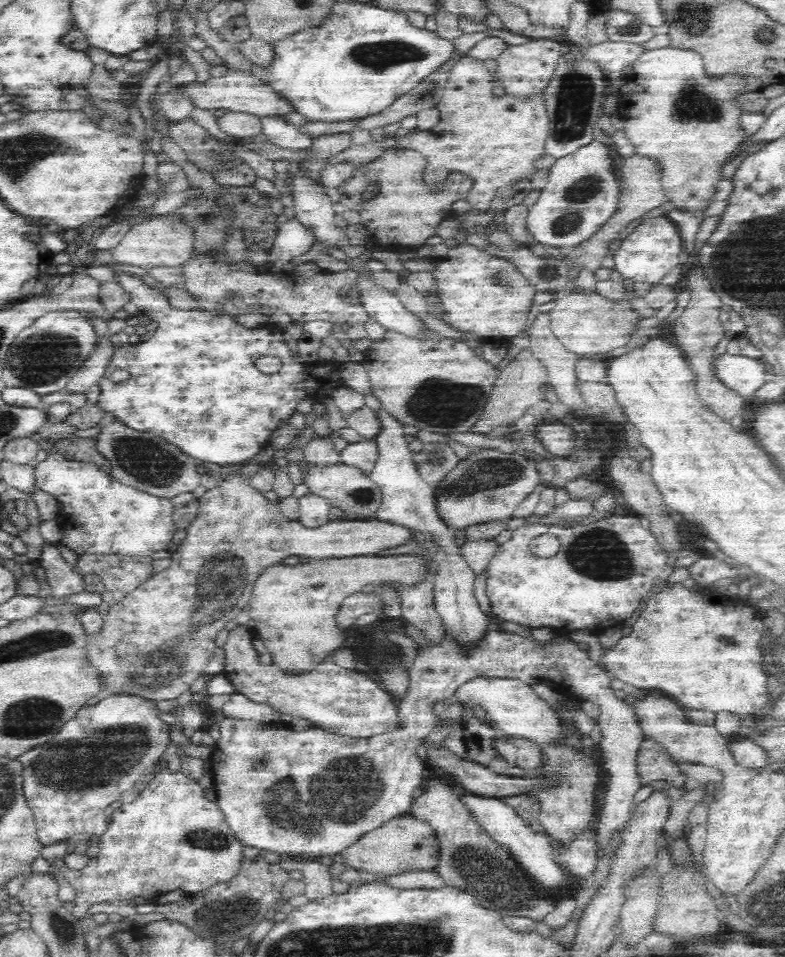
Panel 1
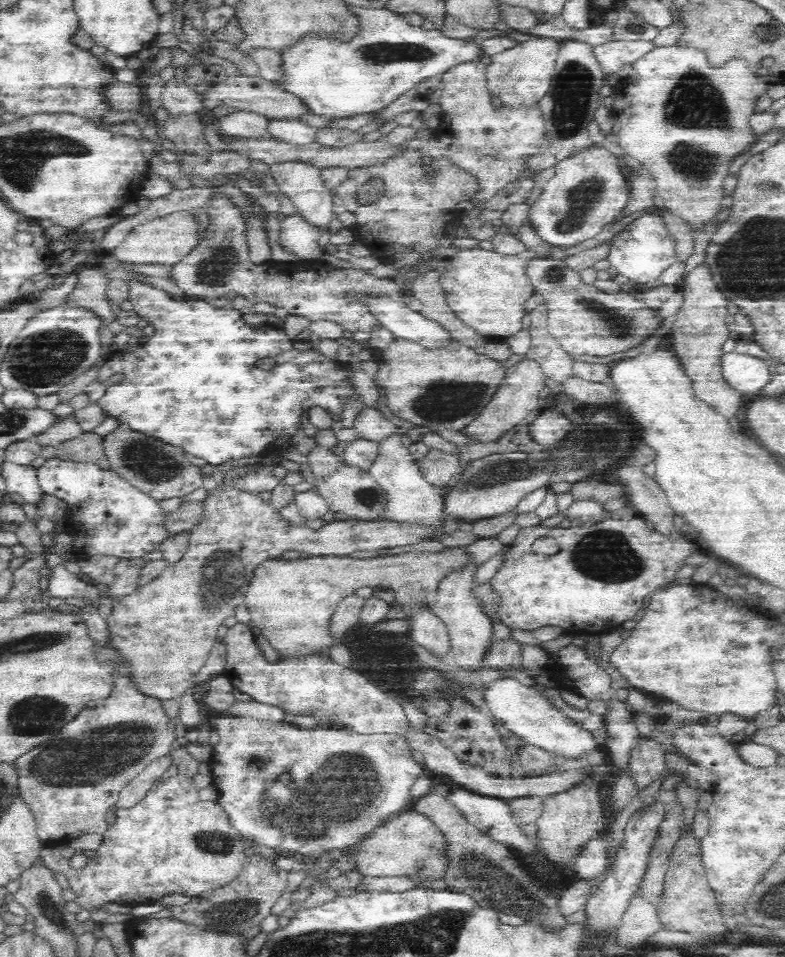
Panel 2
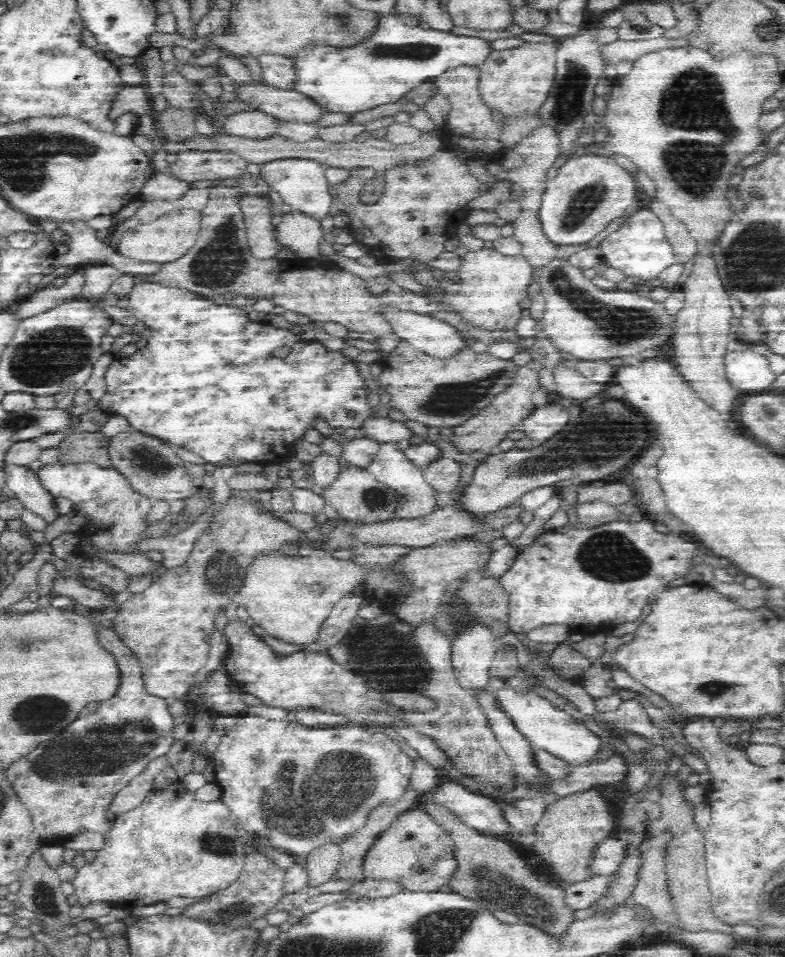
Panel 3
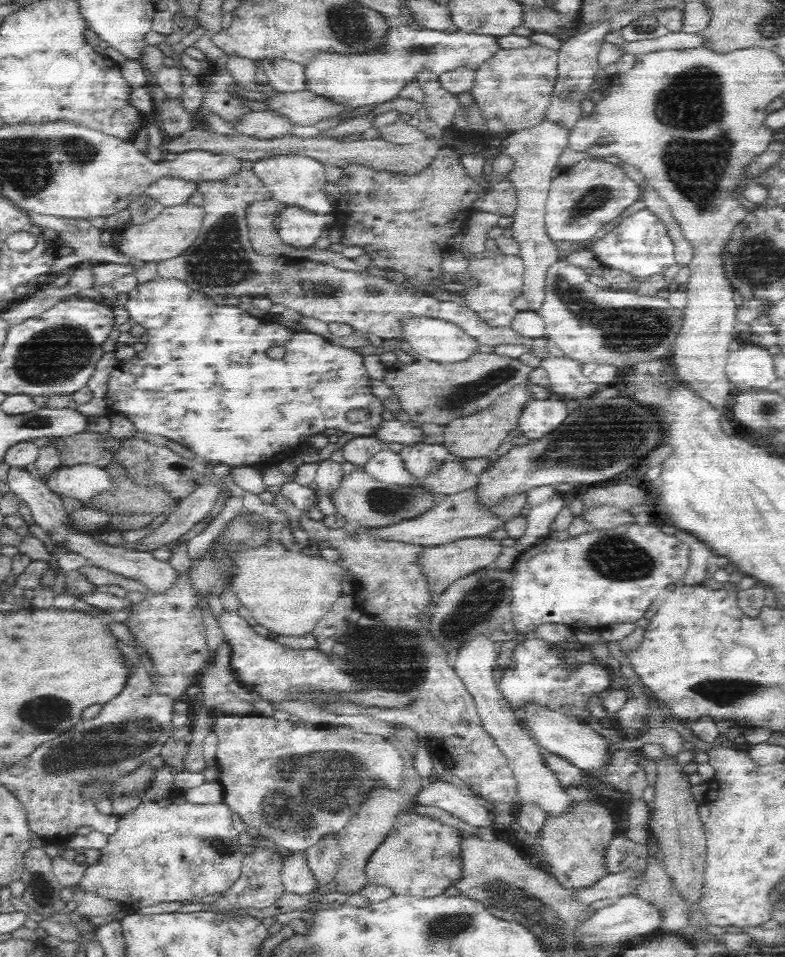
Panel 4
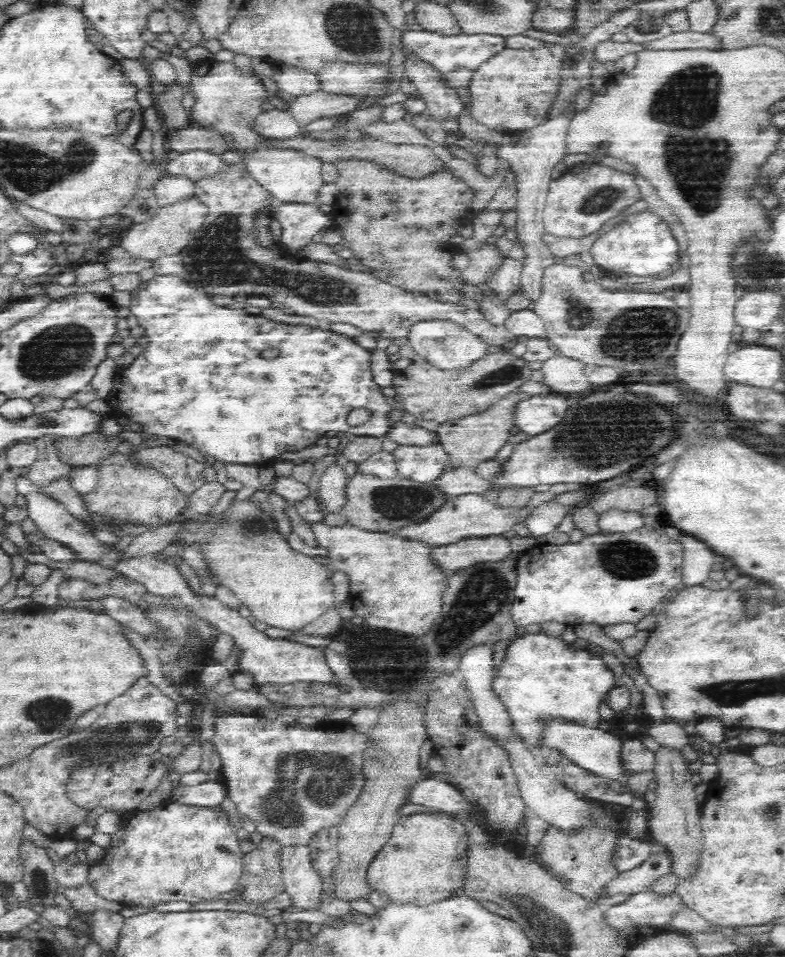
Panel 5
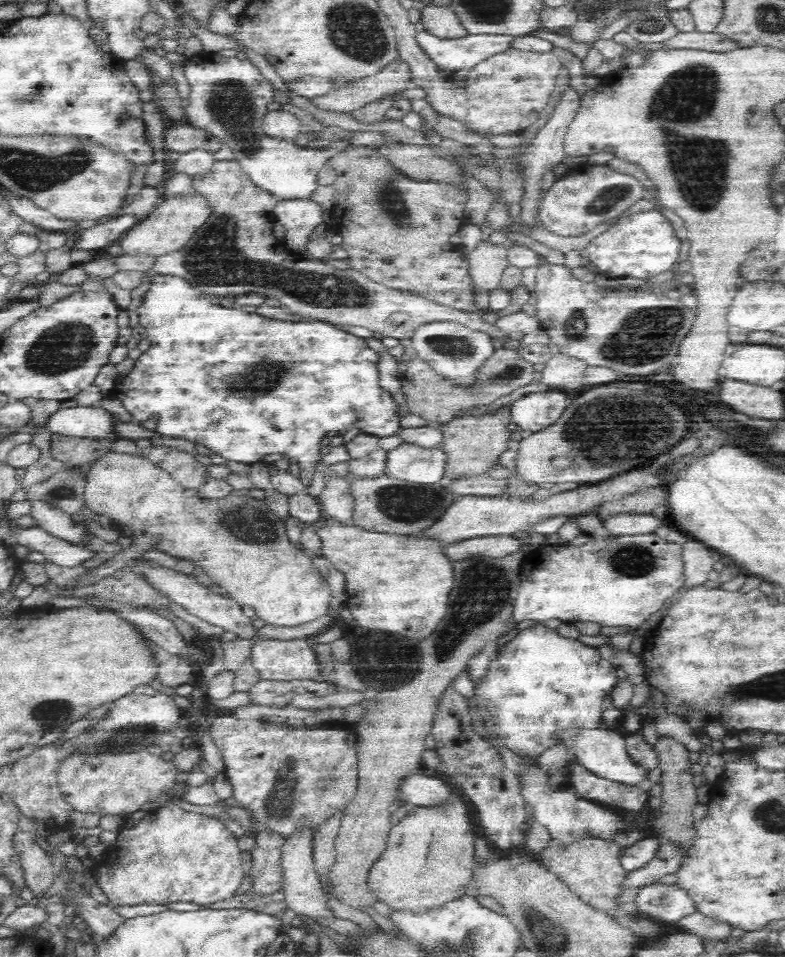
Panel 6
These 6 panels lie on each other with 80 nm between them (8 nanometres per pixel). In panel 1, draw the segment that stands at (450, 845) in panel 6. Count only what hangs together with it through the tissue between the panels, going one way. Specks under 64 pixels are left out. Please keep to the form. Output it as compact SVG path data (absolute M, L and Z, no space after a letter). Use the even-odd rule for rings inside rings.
M408 814L363 834L355 843L345 848L341 855L347 868L388 873L388 876L416 870L436 870L438 867L437 838L432 829Z

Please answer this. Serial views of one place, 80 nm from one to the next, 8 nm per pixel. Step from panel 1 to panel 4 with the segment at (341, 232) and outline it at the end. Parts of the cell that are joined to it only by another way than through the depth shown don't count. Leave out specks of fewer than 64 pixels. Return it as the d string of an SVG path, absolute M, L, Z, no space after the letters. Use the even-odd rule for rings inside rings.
M299 154L262 158L254 162L252 170L264 186L268 187L271 198L284 203L286 207L295 206L312 214L334 213L334 203L328 201L328 194L326 194L326 184L329 182L325 177L324 165L315 158Z

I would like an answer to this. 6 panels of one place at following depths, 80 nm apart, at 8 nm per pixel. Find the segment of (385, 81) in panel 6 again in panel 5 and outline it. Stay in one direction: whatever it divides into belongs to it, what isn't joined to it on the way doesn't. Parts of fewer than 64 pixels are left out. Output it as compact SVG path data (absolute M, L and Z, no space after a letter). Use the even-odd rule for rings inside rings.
M314 91L310 94L296 96L294 100L286 101L286 112L298 123L298 126L308 126L314 120L326 117L340 117L356 109L366 106L351 96L343 94L326 94Z

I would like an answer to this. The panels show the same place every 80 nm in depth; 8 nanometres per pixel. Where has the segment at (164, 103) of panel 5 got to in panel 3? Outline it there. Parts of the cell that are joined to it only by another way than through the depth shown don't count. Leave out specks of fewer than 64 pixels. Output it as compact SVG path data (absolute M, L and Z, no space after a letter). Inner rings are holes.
M166 107L161 114L155 116L160 135L166 136L168 141L186 143L194 139L199 133L196 131L196 116L193 111Z

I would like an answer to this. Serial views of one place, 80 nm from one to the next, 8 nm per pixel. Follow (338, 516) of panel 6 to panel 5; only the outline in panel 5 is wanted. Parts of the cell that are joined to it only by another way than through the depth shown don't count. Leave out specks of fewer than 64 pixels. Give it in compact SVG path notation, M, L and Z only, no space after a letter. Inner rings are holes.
M332 464L320 476L320 487L316 495L324 511L340 514L345 501L345 484L348 477L343 468Z

